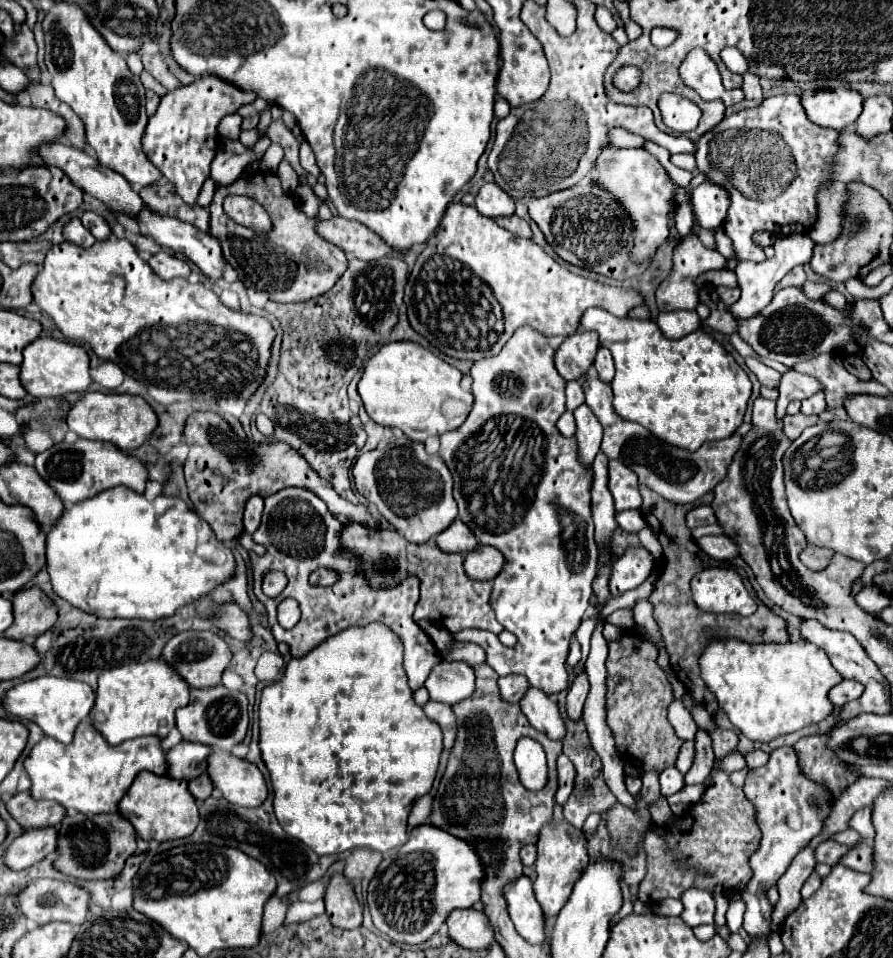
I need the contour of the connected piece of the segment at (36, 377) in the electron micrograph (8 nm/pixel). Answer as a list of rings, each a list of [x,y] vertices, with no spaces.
[[[35,339],[23,351],[21,363],[21,383],[35,397],[59,397],[67,393],[87,391],[91,385],[89,375],[89,355],[81,345],[59,341],[59,339]]]

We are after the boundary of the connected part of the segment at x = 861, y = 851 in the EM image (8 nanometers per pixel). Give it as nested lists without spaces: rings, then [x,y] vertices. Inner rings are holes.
[[[859,843],[859,845],[855,845],[843,859],[841,859],[841,863],[845,865],[845,867],[849,867],[849,869],[853,869],[853,871],[871,871],[873,869],[873,859],[871,859],[871,845],[869,843]]]

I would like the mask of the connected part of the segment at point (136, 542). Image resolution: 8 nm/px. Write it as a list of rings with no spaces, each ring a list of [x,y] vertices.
[[[113,487],[105,493],[101,493],[101,497],[91,497],[89,501],[81,501],[77,505],[71,505],[65,509],[63,517],[57,521],[57,525],[47,533],[47,571],[51,575],[51,585],[53,591],[63,597],[65,601],[69,601],[71,605],[77,605],[79,609],[85,609],[85,613],[97,615],[97,617],[105,617],[105,619],[113,619],[113,617],[123,617],[123,619],[145,619],[145,621],[155,621],[161,617],[171,617],[179,607],[189,605],[193,601],[197,601],[199,597],[211,593],[215,587],[219,587],[221,583],[225,583],[227,579],[231,579],[235,575],[235,557],[233,551],[217,541],[213,529],[209,527],[209,523],[205,523],[195,511],[189,509],[189,505],[179,499],[179,497],[165,497],[159,495],[153,501],[149,501],[143,493],[137,493],[129,487]]]

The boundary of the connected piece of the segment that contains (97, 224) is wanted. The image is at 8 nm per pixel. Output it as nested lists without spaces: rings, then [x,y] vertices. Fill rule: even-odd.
[[[85,213],[83,221],[85,221],[87,229],[93,233],[93,237],[95,237],[97,241],[105,241],[105,239],[109,237],[111,229],[109,229],[109,225],[107,225],[107,221],[105,221],[103,217],[99,217],[99,215],[95,215],[95,213]],[[87,217],[91,217],[91,219],[87,219]]]

